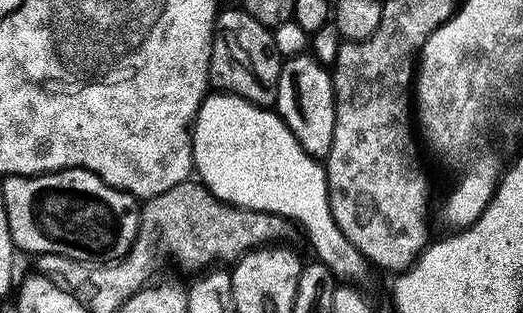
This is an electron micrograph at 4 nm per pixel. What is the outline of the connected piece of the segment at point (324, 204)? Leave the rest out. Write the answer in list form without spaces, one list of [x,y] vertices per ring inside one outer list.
[[[213,93],[194,123],[195,173],[214,196],[237,208],[272,213],[296,223],[298,216],[331,216],[325,165],[307,154],[281,116],[226,93]]]

